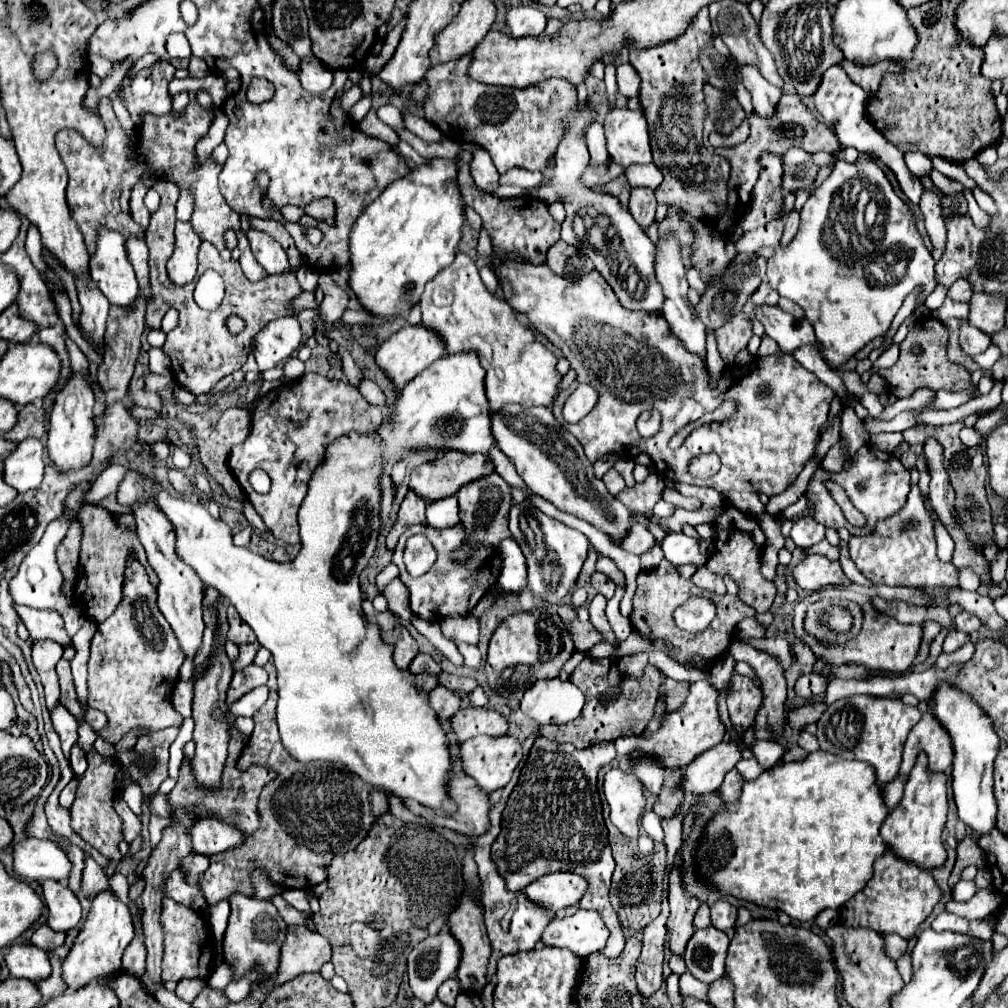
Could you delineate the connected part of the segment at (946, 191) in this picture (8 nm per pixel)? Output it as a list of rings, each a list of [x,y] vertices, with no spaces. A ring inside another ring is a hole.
[[[936,169],[932,170],[930,178],[944,195],[956,194],[963,191],[963,186],[956,180],[946,177]]]

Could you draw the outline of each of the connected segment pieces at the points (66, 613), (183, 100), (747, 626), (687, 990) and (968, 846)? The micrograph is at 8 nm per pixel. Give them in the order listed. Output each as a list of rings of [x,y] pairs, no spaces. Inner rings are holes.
[[[60,516],[58,520],[54,520],[54,522],[46,528],[46,532],[44,532],[42,540],[38,542],[38,546],[34,546],[34,548],[26,554],[26,558],[22,560],[22,564],[20,564],[20,568],[18,568],[18,574],[10,580],[10,594],[12,594],[14,602],[18,602],[18,604],[28,604],[28,606],[32,606],[32,608],[50,608],[50,610],[56,610],[56,612],[62,616],[62,620],[66,622],[66,632],[70,632],[70,636],[74,636],[74,634],[78,632],[78,628],[84,624],[86,618],[84,618],[84,614],[82,614],[80,608],[78,608],[78,614],[76,614],[76,610],[72,608],[72,606],[76,606],[76,604],[60,594],[60,588],[62,588],[64,578],[62,578],[62,574],[60,574],[60,568],[58,568],[56,556],[54,556],[60,540],[66,536],[66,530],[68,530],[68,516]],[[70,616],[78,616],[78,620],[72,622]]]
[[[180,92],[180,94],[172,96],[172,114],[174,116],[182,116],[186,106],[188,106],[188,94],[186,92]]]
[[[746,618],[740,622],[738,626],[740,636],[748,636],[748,638],[764,638],[764,626],[758,626],[758,622],[754,622],[754,618]]]
[[[684,972],[680,976],[680,994],[682,996],[694,996],[694,998],[706,1000],[706,992],[702,992],[702,982],[696,980],[690,972]]]
[[[968,836],[958,844],[958,858],[956,858],[956,866],[954,866],[954,870],[952,870],[952,874],[950,874],[950,880],[948,880],[948,884],[950,884],[950,888],[954,890],[954,884],[960,880],[960,876],[962,876],[962,870],[966,868],[966,866],[970,866],[970,864],[976,864],[977,868],[982,868],[986,865],[986,856],[982,848],[978,848]]]

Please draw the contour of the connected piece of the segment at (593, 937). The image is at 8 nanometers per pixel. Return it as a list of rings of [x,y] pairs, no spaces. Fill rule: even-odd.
[[[578,910],[574,916],[554,918],[542,932],[546,946],[568,948],[578,958],[586,958],[592,952],[600,952],[608,940],[608,928],[594,910]]]

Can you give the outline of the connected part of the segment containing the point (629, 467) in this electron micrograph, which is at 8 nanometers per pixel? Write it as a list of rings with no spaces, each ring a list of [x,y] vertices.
[[[620,458],[614,462],[614,466],[620,470],[620,476],[624,476],[626,486],[634,486],[634,478],[632,478],[632,470],[634,470],[634,460],[632,458]]]

